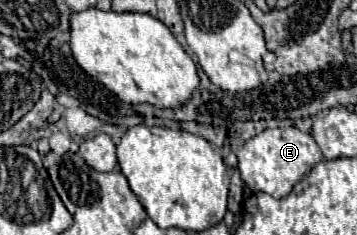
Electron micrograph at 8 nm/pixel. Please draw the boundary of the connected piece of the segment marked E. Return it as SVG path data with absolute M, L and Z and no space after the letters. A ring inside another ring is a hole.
M289 125L289 127L275 127L257 133L249 141L245 141L243 147L239 147L237 159L239 159L241 179L251 191L263 191L273 195L275 199L281 199L291 193L293 185L305 173L309 173L315 163L323 161L323 155L309 133Z

